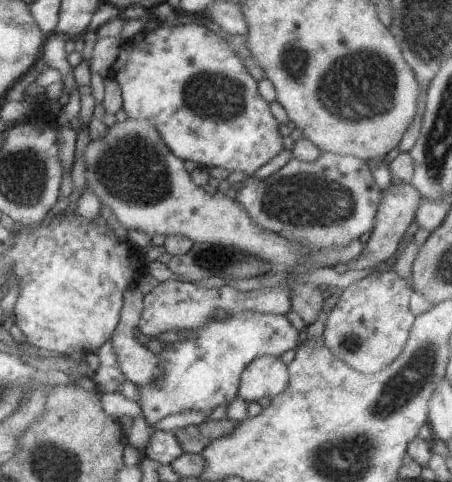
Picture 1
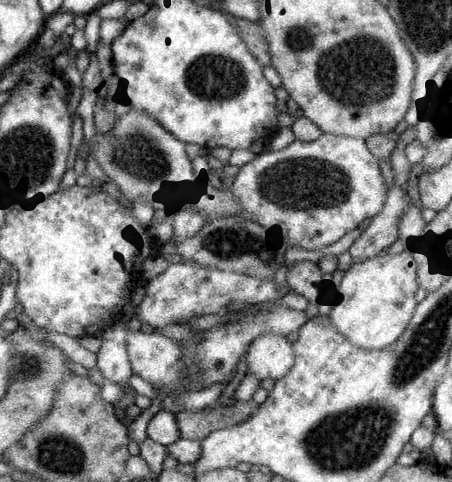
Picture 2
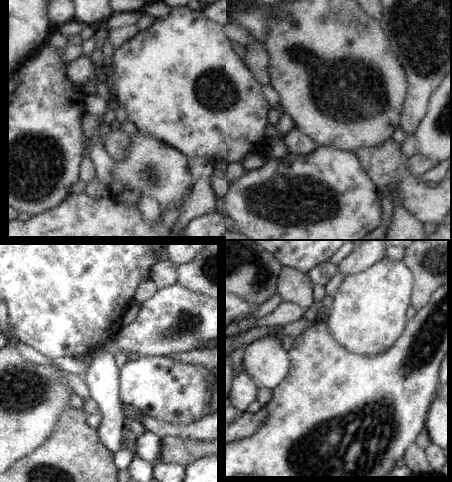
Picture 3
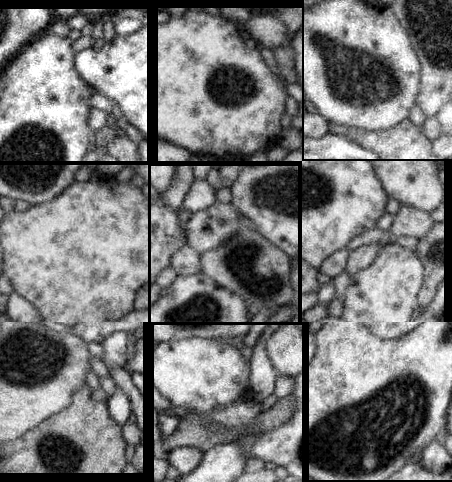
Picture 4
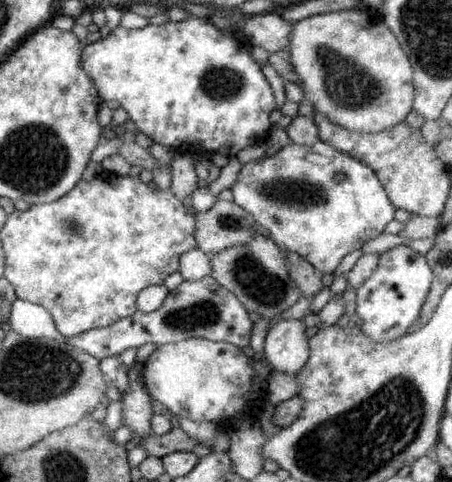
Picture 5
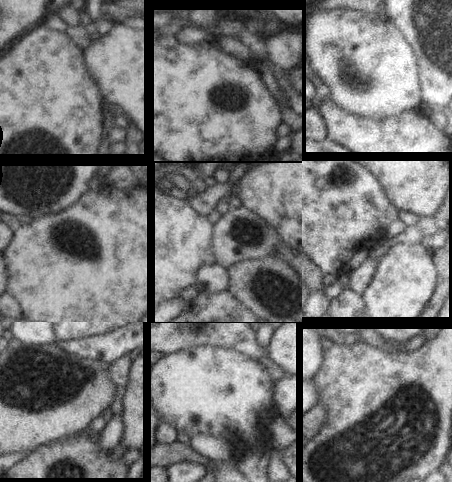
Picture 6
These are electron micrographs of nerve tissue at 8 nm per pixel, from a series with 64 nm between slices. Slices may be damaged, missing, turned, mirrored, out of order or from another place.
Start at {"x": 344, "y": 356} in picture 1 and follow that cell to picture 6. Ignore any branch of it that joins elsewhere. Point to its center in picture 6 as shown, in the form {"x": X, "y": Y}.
{"x": 406, "y": 277}

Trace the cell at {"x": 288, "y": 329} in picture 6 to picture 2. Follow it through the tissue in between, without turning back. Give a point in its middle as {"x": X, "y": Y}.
{"x": 270, "y": 357}

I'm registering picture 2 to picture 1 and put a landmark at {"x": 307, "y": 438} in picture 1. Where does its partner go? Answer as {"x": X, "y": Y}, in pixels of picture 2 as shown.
{"x": 310, "y": 420}

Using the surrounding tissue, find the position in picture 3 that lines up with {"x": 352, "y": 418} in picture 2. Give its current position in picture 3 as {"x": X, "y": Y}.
{"x": 343, "y": 430}

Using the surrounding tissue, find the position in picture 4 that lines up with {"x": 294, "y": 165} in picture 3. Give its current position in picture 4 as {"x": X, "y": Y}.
{"x": 310, "y": 150}

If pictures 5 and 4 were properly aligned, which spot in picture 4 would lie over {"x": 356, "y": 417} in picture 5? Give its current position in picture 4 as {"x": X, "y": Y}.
{"x": 364, "y": 409}

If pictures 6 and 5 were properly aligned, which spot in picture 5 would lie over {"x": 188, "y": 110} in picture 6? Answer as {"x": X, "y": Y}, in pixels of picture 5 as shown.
{"x": 182, "y": 93}

